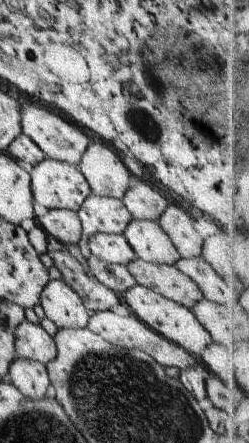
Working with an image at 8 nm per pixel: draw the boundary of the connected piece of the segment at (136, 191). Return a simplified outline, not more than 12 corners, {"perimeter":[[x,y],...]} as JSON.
{"perimeter":[[133,178],[123,198],[133,220],[157,221],[169,203]]}

